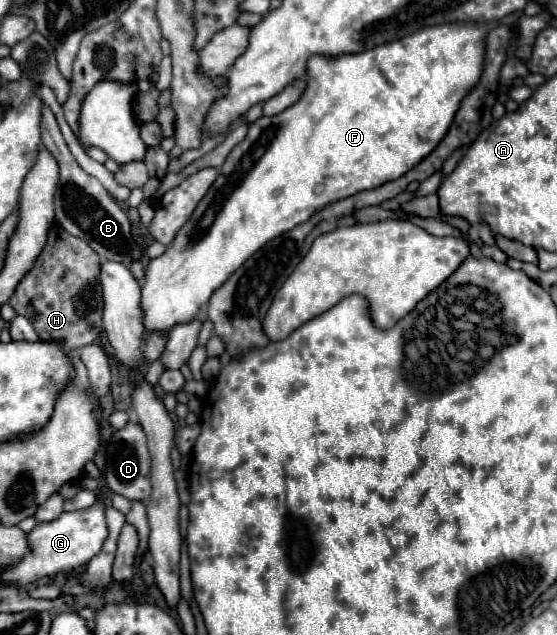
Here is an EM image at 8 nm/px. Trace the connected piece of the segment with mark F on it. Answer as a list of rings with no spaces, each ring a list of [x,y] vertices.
[[[443,23],[443,25],[423,27],[423,29],[419,29],[411,35],[405,35],[397,41],[389,41],[389,43],[377,45],[377,47],[361,51],[361,53],[343,53],[339,57],[313,55],[307,63],[309,79],[307,79],[307,89],[305,89],[303,97],[295,105],[287,107],[283,113],[273,115],[273,117],[259,117],[255,123],[249,125],[247,137],[241,143],[237,143],[233,147],[233,151],[227,155],[227,159],[221,167],[221,175],[211,185],[207,195],[201,199],[193,217],[177,233],[173,245],[167,249],[167,253],[163,253],[163,257],[149,261],[149,265],[145,269],[147,281],[143,285],[143,297],[141,297],[141,305],[145,311],[145,329],[147,331],[169,331],[171,325],[177,325],[179,321],[191,321],[191,317],[197,317],[199,311],[205,307],[211,293],[215,289],[219,289],[219,285],[223,285],[223,281],[227,281],[227,277],[235,269],[239,269],[239,265],[243,265],[243,261],[247,261],[247,257],[251,257],[255,251],[259,251],[267,241],[279,237],[279,233],[291,231],[299,223],[305,223],[317,209],[323,209],[331,201],[339,201],[339,199],[345,199],[359,191],[375,189],[375,187],[383,185],[385,181],[399,179],[403,173],[407,173],[407,169],[413,169],[423,157],[427,157],[427,153],[431,153],[431,149],[435,149],[435,145],[439,145],[439,141],[445,137],[465,95],[471,89],[475,89],[475,85],[479,83],[479,77],[483,73],[483,41],[487,37],[487,29],[489,29],[489,23]]]

